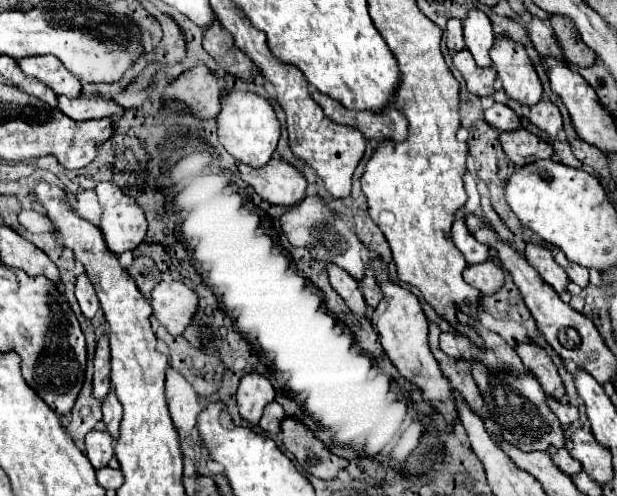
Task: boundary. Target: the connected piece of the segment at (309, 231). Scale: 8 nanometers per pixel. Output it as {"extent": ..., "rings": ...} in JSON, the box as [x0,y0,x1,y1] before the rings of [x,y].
{"extent":[281,197,365,281],"rings":[[[305,197],[297,207],[287,209],[281,215],[281,229],[287,241],[293,247],[307,247],[317,261],[333,263],[345,269],[353,279],[361,281],[365,275],[365,259],[363,259],[363,243],[359,237],[345,225],[335,211],[331,211],[321,197]]]}

